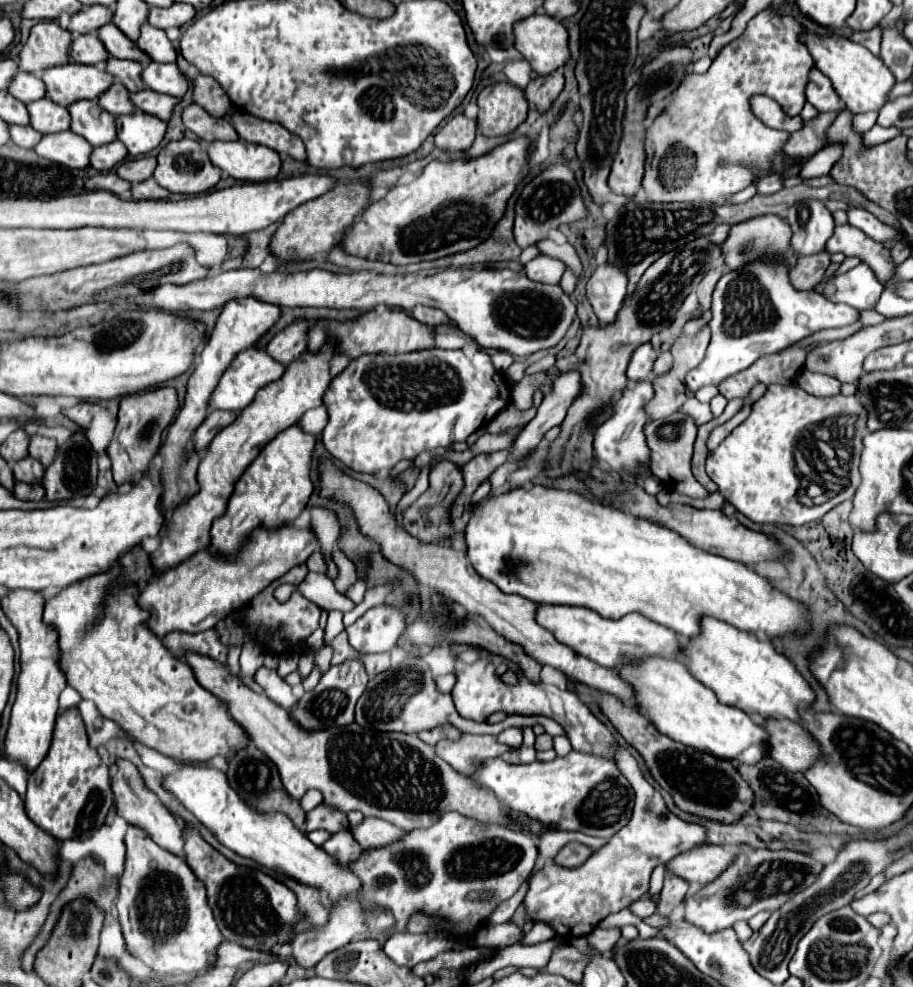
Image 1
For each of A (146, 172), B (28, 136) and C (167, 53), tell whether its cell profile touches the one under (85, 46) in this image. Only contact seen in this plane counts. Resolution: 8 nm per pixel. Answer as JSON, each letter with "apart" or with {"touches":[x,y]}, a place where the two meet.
{"A":"apart","B":"apart","C":"apart"}

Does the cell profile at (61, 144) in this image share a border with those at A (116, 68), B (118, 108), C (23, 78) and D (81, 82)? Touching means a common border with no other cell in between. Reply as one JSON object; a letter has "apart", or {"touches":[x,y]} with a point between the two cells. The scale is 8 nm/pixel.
{"A":"apart","B":"apart","C":"apart","D":"apart"}

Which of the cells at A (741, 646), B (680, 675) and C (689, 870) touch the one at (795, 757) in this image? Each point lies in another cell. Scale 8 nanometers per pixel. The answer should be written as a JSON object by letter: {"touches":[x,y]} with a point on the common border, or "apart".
{"A":{"touches":[781,718]},"B":{"touches":[766,735]},"C":"apart"}

